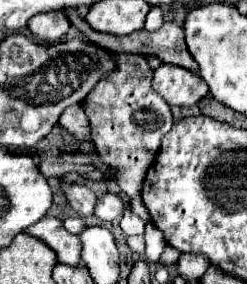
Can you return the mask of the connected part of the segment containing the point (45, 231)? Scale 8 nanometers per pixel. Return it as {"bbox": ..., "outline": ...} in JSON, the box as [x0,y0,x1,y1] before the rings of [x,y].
{"bbox":[24,217,82,265],"outline":[[[42,217],[38,223],[30,225],[24,233],[44,241],[50,249],[54,249],[60,263],[66,265],[80,263],[80,251],[82,251],[80,239],[78,235],[68,233],[58,217]]]}

